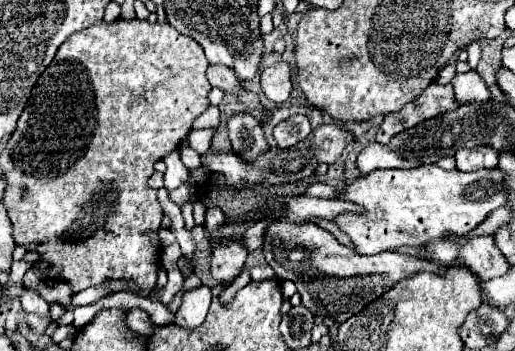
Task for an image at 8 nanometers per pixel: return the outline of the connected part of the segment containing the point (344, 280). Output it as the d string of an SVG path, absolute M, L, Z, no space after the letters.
M270 222L264 254L266 262L270 262L280 280L292 280L298 286L302 306L306 306L312 314L320 318L328 316L334 322L346 322L350 316L412 274L424 270L444 274L446 270L446 266L428 262L426 258L404 256L390 250L372 256L356 254L354 250L340 244L330 232L310 222L304 226L292 226L292 222Z

